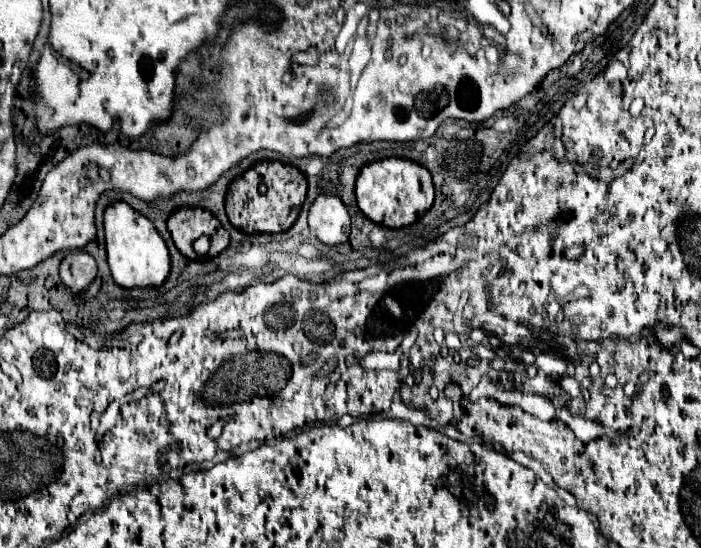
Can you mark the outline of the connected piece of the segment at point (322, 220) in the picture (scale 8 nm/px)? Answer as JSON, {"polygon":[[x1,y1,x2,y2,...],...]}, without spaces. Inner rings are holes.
{"polygon":[[319,194,309,210,309,228,323,244,339,244,349,238,349,212,337,196]]}

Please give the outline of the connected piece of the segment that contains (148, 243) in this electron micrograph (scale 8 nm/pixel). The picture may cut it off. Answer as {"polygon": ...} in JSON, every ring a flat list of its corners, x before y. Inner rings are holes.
{"polygon":[[123,200,109,204,105,208,103,218,105,218,103,226,105,226,107,260,115,282,123,288,161,286,169,274,171,260,169,260,169,250,159,232,155,230,155,226]]}

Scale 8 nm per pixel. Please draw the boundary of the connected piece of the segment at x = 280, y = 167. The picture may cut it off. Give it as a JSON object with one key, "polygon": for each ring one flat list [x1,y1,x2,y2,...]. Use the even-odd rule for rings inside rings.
{"polygon":[[257,162,245,174,237,176,231,182,225,198,225,208,231,224,241,232,277,234,293,226,303,206,305,194,307,180,295,166,283,162]]}

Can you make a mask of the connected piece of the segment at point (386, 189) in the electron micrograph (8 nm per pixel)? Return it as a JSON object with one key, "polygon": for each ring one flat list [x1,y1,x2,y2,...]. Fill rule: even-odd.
{"polygon":[[385,158,365,164,355,180,355,196,361,212,383,226,401,228,419,220,433,204,433,184,427,168,405,158]]}

